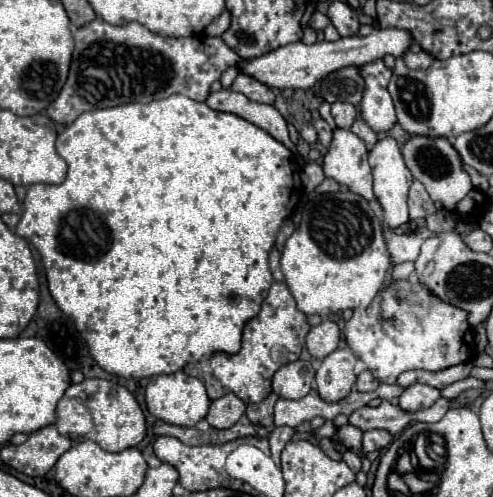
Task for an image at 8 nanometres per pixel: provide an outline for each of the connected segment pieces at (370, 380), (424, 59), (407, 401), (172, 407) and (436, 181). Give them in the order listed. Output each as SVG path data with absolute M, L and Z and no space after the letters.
M365 370L365 372L361 372L359 376L357 376L357 390L359 392L371 392L371 390L375 390L379 386L379 382L375 380L375 376L369 372L369 370Z
M421 50L421 52L407 52L407 54L403 56L403 60L405 60L405 64L407 64L409 68L413 68L413 70L425 70L427 66L431 66L433 56Z
M413 384L399 396L399 408L405 412L417 412L433 406L441 398L441 390L427 384Z
M179 370L175 374L153 376L145 390L145 402L147 402L147 410L155 418L175 424L175 426L195 426L199 420L203 420L207 416L207 410L211 406L211 400L205 392L203 382L187 376L183 370Z
M411 136L403 144L403 158L407 168L411 170L413 178L419 180L425 190L429 192L431 200L439 210L451 212L455 204L473 188L469 174L463 170L463 162L459 158L459 152L453 148L453 144L447 138L431 138L431 136Z

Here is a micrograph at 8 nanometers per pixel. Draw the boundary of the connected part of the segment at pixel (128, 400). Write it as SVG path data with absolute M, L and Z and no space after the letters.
M89 378L79 384L71 384L59 400L55 414L55 426L59 434L67 436L73 444L89 438L107 452L121 452L125 448L133 448L145 438L147 432L145 416L133 394L119 384L99 378Z

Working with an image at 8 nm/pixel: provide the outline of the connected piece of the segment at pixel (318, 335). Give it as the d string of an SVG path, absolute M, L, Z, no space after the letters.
M323 320L321 324L313 326L305 338L307 342L307 350L313 358L319 358L323 360L327 354L331 354L333 350L337 350L339 346L339 338L341 338L341 332L339 332L339 326L331 320Z

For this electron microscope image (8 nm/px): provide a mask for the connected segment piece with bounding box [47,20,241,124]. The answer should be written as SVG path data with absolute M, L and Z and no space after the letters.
M93 20L81 28L75 30L75 50L73 50L73 62L69 70L69 78L55 98L51 106L47 108L47 114L57 124L71 124L79 114L87 110L97 108L109 108L119 106L127 102L151 102L159 98L167 98L171 94L187 94L189 98L195 98L203 102L209 96L211 82L219 80L221 74L229 66L237 66L241 58L235 50L231 50L221 38L163 38L159 34L149 32L139 22L127 22L121 26L107 24L103 20Z

